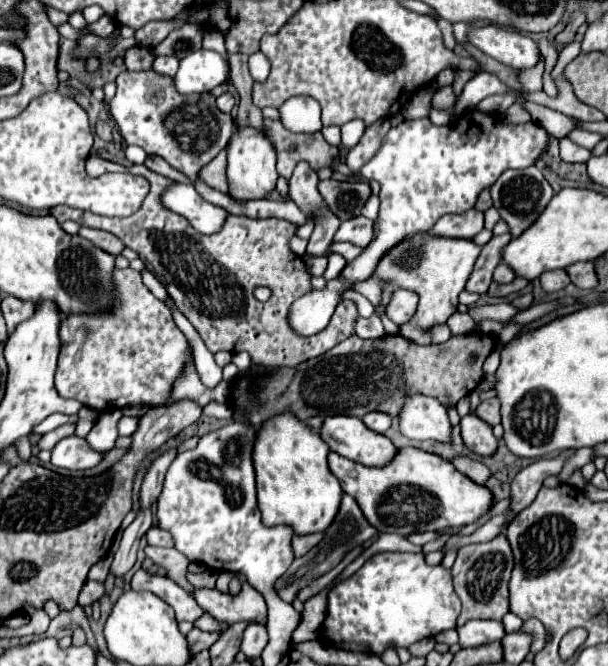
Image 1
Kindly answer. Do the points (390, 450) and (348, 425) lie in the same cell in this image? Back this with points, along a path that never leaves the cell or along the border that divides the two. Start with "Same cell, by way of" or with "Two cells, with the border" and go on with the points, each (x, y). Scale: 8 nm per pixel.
Same cell, by way of (389, 449)

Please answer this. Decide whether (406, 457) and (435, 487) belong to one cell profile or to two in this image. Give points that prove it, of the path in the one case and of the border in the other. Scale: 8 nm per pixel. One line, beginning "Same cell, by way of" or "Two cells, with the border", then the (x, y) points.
Same cell, by way of (423, 470)

